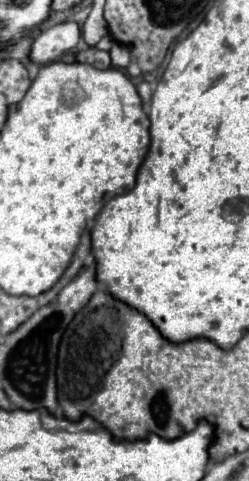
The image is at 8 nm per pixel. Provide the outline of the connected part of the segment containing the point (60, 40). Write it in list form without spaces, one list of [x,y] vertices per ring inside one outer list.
[[[62,22],[42,30],[34,40],[36,42],[32,42],[30,48],[30,62],[50,64],[78,44],[80,28],[76,22]]]

